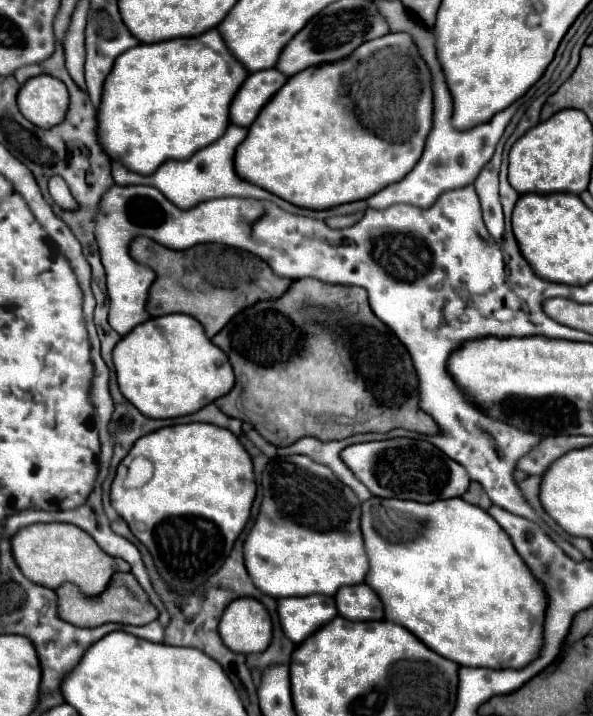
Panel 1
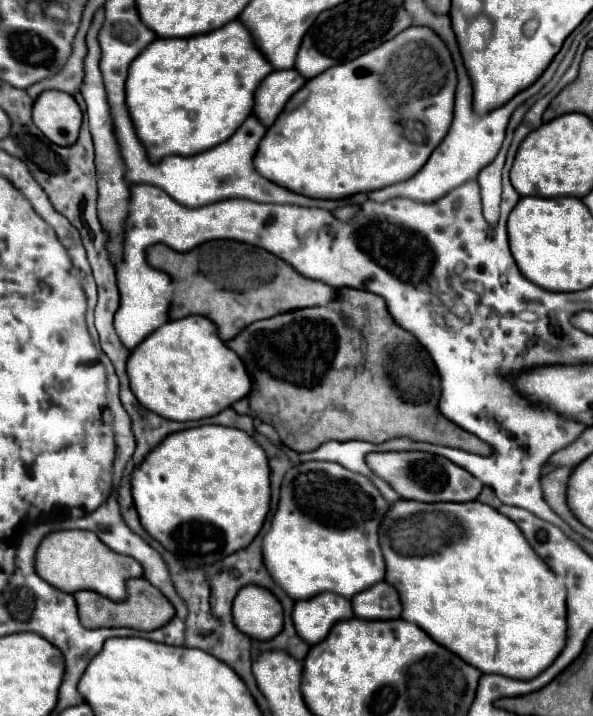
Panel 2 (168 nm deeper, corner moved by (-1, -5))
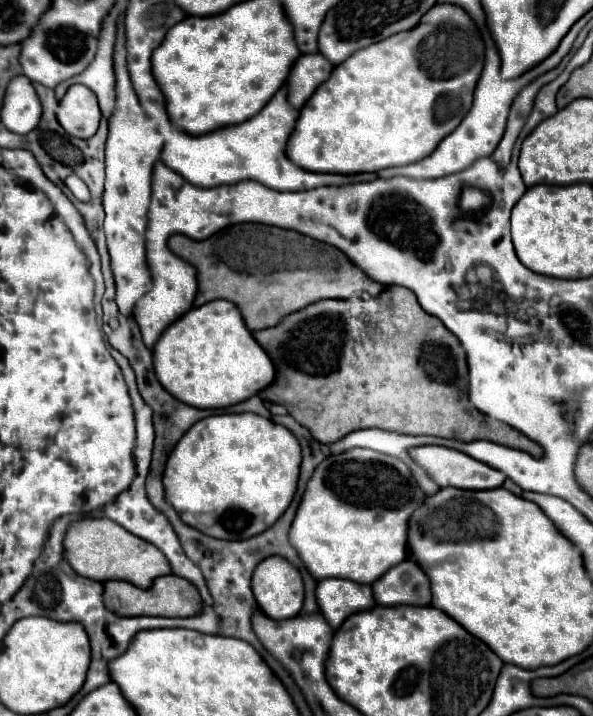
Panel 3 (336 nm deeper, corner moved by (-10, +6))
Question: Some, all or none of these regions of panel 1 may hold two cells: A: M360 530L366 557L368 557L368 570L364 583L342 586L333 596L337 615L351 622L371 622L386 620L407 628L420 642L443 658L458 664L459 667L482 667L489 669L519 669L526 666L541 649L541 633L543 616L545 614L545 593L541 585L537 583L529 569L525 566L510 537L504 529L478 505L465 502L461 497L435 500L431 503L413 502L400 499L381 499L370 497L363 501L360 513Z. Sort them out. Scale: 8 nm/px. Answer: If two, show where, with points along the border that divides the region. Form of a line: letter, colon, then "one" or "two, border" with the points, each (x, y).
A: two, border (364, 583), (381, 602), (383, 618)

